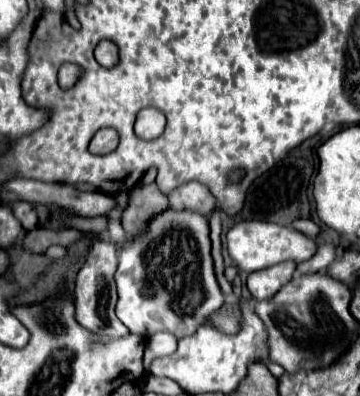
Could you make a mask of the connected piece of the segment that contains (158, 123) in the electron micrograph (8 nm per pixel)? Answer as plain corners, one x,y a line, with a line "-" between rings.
145,108
137,114
135,122
135,134
143,140
157,138
165,128
165,116
155,108

